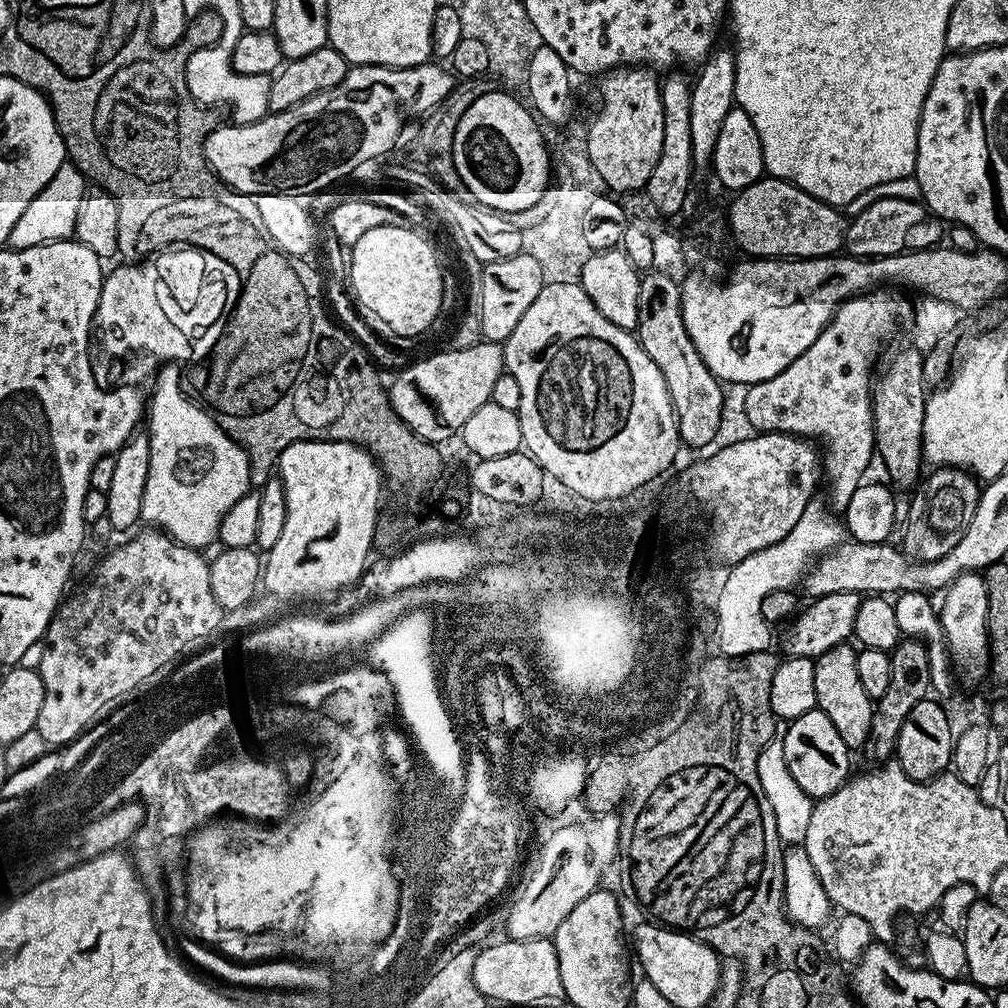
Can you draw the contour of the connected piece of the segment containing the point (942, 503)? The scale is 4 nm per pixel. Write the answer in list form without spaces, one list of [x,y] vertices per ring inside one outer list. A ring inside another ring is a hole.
[[[940,466],[927,476],[928,473],[923,477],[919,487],[911,493],[913,496],[908,504],[908,517],[905,520],[903,517],[902,520],[902,528],[904,524],[902,551],[909,560],[921,564],[934,562],[942,558],[942,554],[950,554],[950,550],[958,546],[970,518],[974,518],[982,491],[976,477],[963,468]]]

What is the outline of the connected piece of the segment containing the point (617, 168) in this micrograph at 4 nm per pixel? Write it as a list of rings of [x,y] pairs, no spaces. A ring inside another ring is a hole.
[[[629,66],[617,68],[599,81],[601,104],[586,135],[588,157],[594,170],[598,170],[605,189],[616,194],[641,191],[650,174],[654,174],[658,154],[662,154],[661,81],[651,74],[647,67]]]

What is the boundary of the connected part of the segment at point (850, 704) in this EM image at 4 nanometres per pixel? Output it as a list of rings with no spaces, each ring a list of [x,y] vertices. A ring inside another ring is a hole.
[[[845,642],[826,650],[826,654],[815,657],[814,660],[814,694],[816,707],[824,711],[834,722],[834,730],[846,742],[849,750],[863,749],[870,734],[870,722],[874,702],[862,690],[862,681],[858,679],[857,649],[851,648],[851,643]]]

